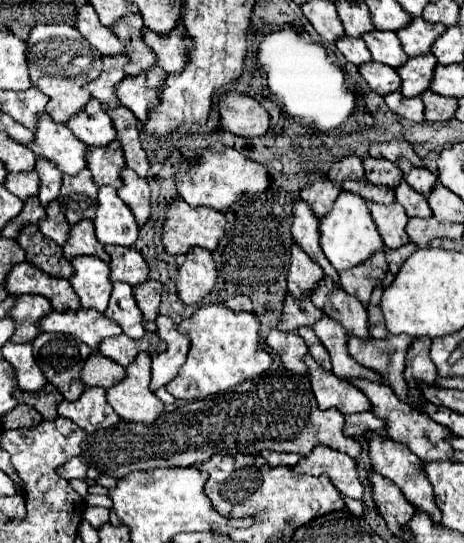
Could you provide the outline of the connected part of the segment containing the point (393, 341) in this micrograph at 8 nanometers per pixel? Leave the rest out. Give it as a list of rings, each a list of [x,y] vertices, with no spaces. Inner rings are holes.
[[[388,335],[386,339],[360,339],[360,337],[348,337],[348,353],[364,367],[380,373],[380,377],[384,379],[384,383],[390,385],[390,389],[396,393],[396,397],[400,397],[402,401],[408,395],[408,385],[404,381],[404,357],[406,351],[410,347],[414,339],[408,335]]]

